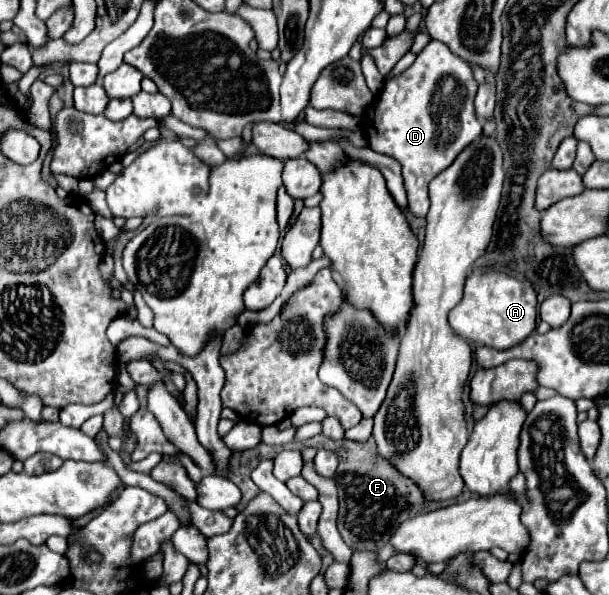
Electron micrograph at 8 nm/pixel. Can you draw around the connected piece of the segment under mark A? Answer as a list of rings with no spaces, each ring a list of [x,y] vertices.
[[[490,268],[472,272],[466,278],[464,298],[456,308],[452,308],[450,324],[456,330],[456,334],[466,340],[496,350],[506,350],[514,344],[520,344],[536,330],[536,310],[536,292],[532,284],[524,278],[524,274],[508,274]]]

